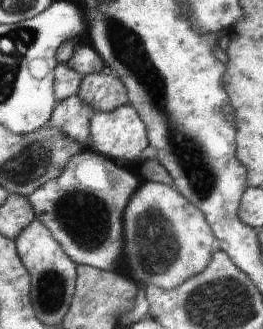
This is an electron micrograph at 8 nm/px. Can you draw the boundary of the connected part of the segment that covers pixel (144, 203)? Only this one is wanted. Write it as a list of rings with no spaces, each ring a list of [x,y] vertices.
[[[145,182],[135,190],[124,212],[123,260],[129,264],[131,278],[136,282],[173,290],[207,268],[215,235],[203,212],[174,185]]]

